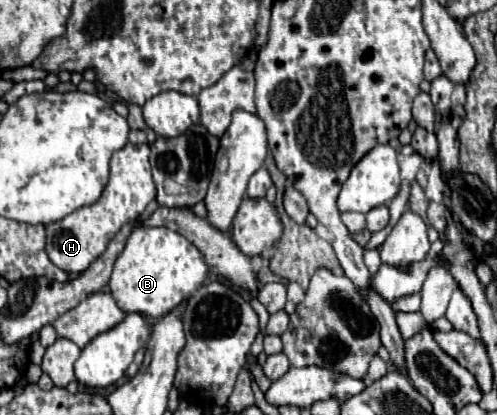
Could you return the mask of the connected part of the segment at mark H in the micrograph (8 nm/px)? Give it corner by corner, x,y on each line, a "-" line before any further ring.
127,143
123,149
115,151
111,157
111,173
109,181
101,193
101,197
87,207
81,207
67,215
61,221
45,225
47,241
45,251
49,259
63,271
71,275
83,273
107,247
109,239
125,225
135,221
147,207
149,201
155,199
155,183
151,177
149,145
133,145

